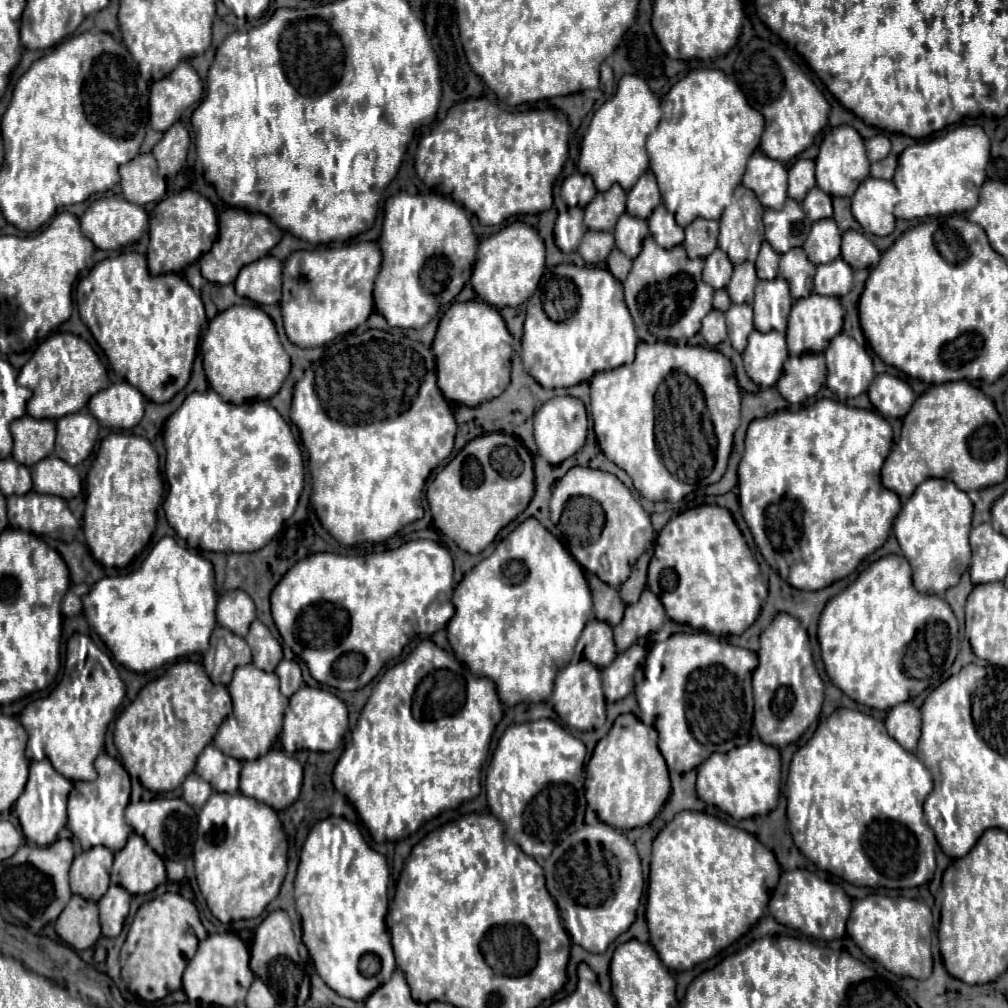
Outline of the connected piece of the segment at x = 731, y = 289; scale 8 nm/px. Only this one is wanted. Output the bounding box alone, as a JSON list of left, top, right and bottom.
[725,263,757,303]

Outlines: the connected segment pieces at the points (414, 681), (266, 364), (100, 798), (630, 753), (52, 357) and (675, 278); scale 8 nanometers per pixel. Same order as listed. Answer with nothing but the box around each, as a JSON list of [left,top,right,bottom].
[[333,641,503,843],[201,305,291,405],[67,753,131,853],[585,715,671,829],[17,333,109,419],[623,237,713,341]]

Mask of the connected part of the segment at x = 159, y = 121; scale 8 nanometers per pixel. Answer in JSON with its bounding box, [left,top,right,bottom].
[149,61,203,131]

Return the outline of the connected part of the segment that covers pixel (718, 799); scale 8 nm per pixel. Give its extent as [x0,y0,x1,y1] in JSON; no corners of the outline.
[697,738,781,819]

